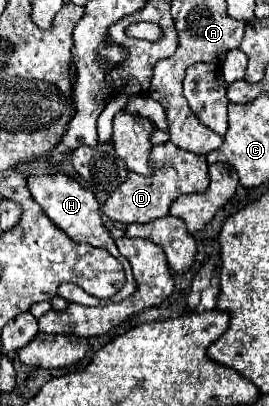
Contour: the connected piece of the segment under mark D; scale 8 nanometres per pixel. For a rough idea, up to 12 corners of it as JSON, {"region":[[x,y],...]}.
{"region":[[167,141],[151,177],[129,173],[103,213],[119,223],[165,217],[173,199],[207,189],[205,155]]}

